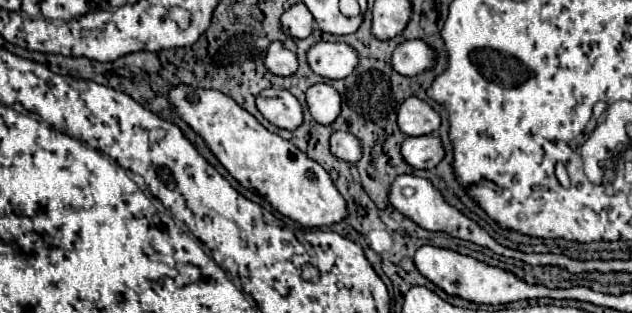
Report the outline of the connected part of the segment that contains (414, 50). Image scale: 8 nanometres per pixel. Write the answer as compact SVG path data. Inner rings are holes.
M423 39L405 41L393 53L393 69L397 69L397 73L401 75L413 77L433 67L435 67L435 49Z

